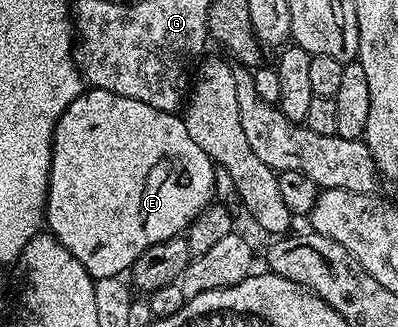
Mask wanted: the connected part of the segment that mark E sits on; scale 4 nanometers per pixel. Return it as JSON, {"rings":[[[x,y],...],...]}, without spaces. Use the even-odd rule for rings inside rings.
{"rings":[[[88,88],[82,95],[75,97],[73,103],[69,103],[69,107],[65,107],[51,140],[51,170],[47,183],[45,225],[51,236],[56,237],[68,249],[73,259],[77,259],[77,263],[85,267],[85,271],[92,279],[117,277],[126,274],[131,264],[145,251],[149,251],[149,247],[157,243],[165,243],[165,239],[178,237],[187,229],[194,218],[212,200],[211,192],[215,189],[215,171],[217,172],[217,169],[211,157],[189,137],[184,118],[179,113],[157,111],[157,107],[149,107],[149,103],[129,99],[113,91]]]}

